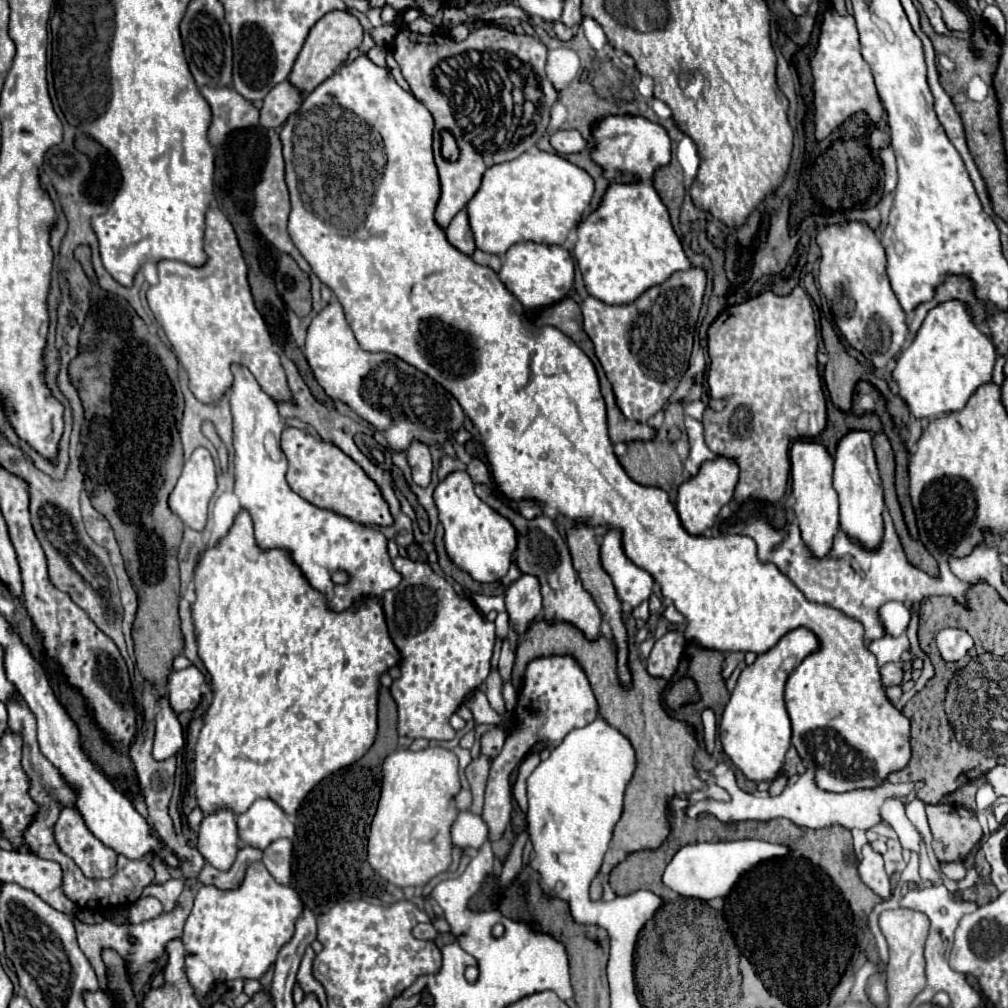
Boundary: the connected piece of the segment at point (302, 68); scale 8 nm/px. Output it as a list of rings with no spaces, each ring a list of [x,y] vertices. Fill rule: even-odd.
[[[330,11],[326,13],[308,33],[306,43],[292,67],[290,73],[290,83],[294,83],[298,89],[302,89],[306,95],[310,91],[314,91],[314,87],[318,87],[324,79],[328,79],[338,67],[340,63],[344,63],[344,59],[348,57],[348,53],[352,49],[358,49],[364,37],[364,29],[360,25],[360,21],[350,13],[350,11]]]

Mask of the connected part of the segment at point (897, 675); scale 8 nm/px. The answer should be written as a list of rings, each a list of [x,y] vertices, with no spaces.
[[[886,663],[880,669],[882,675],[882,683],[884,685],[902,685],[902,677],[904,677],[904,669],[898,663]]]

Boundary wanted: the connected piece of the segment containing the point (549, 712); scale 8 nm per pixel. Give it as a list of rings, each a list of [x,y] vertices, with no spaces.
[[[546,655],[536,657],[526,665],[522,677],[522,689],[514,707],[516,725],[508,733],[500,755],[492,761],[490,777],[486,785],[486,799],[482,819],[490,829],[490,839],[498,839],[512,817],[512,787],[510,775],[520,761],[534,749],[536,743],[544,743],[548,751],[558,747],[572,729],[586,727],[598,717],[598,701],[592,693],[590,681],[582,665],[572,655]]]

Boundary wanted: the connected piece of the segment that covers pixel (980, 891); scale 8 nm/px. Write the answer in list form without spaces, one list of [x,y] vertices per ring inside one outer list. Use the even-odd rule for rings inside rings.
[[[978,853],[974,857],[974,869],[978,871],[976,885],[968,887],[964,891],[952,893],[952,897],[956,901],[974,901],[978,905],[986,905],[986,903],[990,903],[992,899],[998,897],[998,891],[996,891],[996,887],[990,881],[990,867],[988,867],[988,863],[986,863],[986,859],[984,859],[982,853]]]

